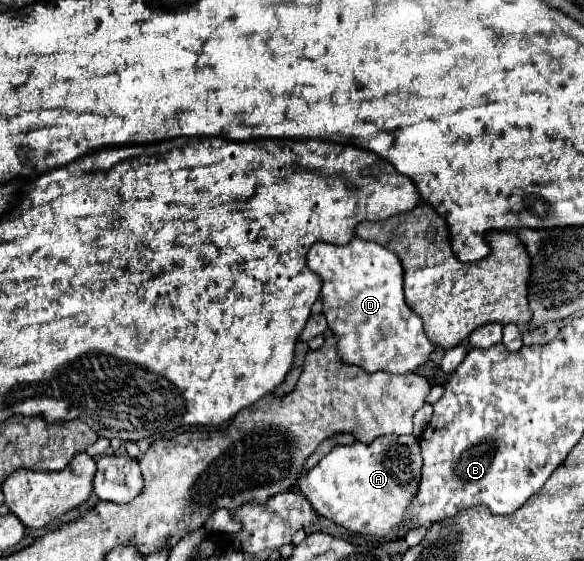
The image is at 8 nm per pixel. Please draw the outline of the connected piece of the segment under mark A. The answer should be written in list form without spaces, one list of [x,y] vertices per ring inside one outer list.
[[[386,435],[370,445],[336,445],[300,481],[298,489],[320,517],[334,521],[354,533],[388,535],[400,529],[400,521],[420,481],[422,457],[414,435]]]

